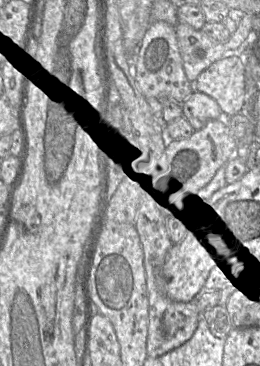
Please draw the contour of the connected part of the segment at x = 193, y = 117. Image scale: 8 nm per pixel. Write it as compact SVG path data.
M193 91L181 104L182 116L189 122L194 131L202 129L209 121L223 116L217 102L208 95Z

